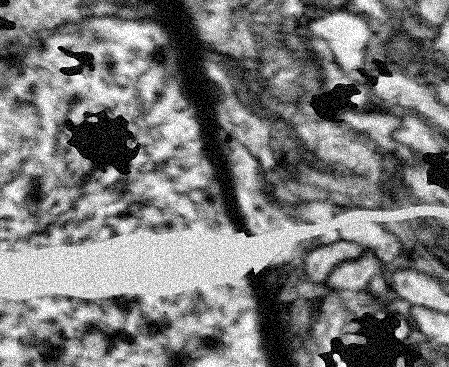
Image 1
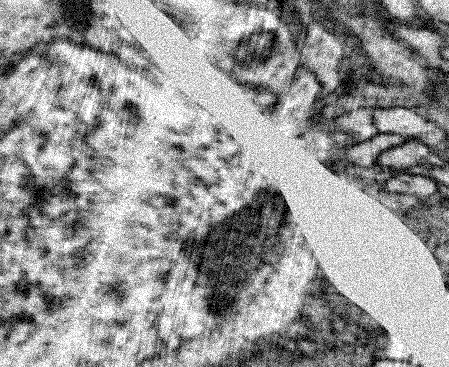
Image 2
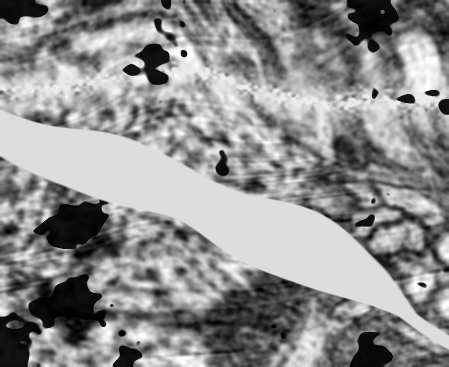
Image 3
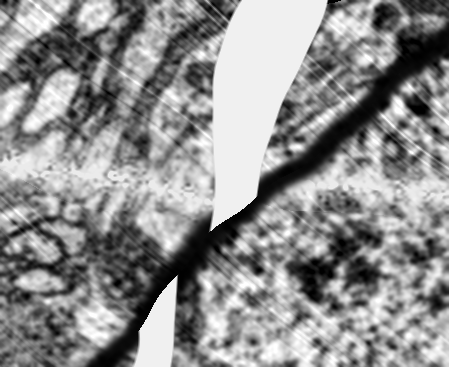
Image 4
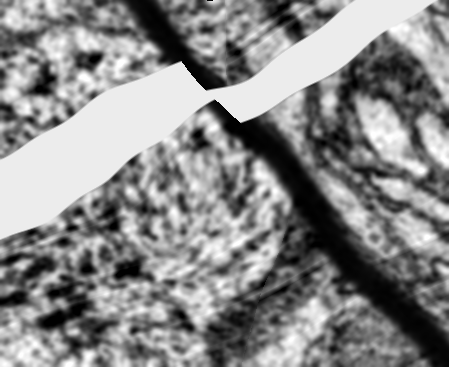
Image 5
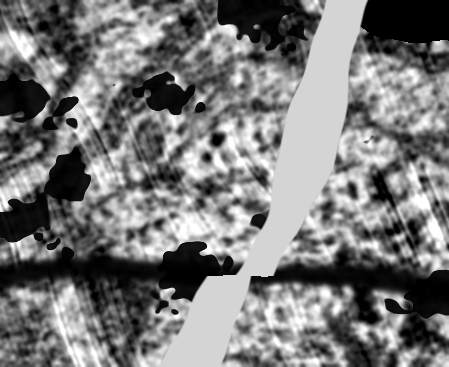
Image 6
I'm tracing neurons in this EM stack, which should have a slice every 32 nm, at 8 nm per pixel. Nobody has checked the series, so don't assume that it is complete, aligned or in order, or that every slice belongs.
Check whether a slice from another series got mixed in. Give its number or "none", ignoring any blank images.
none

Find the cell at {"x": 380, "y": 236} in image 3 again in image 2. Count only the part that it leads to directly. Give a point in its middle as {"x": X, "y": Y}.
{"x": 416, "y": 153}

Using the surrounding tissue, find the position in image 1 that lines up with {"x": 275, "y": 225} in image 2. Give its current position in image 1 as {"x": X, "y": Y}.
{"x": 307, "y": 320}

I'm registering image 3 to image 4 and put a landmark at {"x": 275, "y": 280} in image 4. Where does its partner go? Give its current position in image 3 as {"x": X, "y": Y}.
{"x": 113, "y": 331}

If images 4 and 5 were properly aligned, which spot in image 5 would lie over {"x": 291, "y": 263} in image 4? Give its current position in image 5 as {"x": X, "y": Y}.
{"x": 117, "y": 321}

